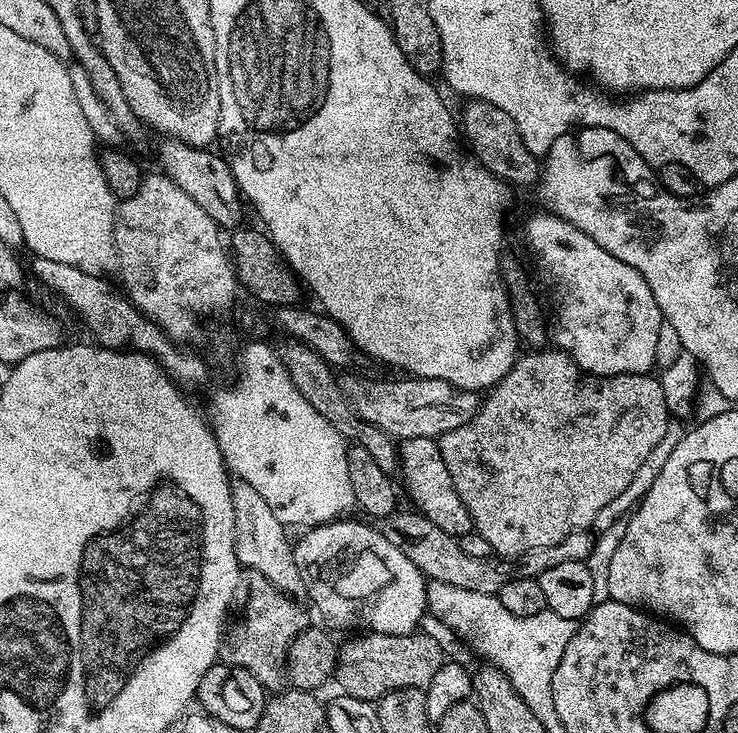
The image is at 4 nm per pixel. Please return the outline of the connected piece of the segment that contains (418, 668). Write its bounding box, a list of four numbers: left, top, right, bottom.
[335,630,446,701]

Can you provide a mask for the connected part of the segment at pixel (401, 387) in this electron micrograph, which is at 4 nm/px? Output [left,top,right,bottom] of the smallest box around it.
[351,378,482,441]

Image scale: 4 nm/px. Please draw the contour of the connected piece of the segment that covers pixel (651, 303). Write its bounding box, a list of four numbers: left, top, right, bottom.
[524,210,664,376]

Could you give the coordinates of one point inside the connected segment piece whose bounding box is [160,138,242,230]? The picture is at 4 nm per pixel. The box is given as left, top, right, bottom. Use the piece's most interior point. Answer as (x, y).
(205, 175)

